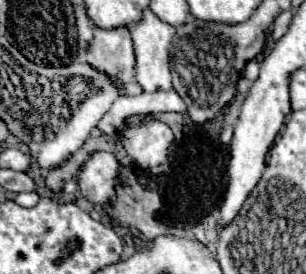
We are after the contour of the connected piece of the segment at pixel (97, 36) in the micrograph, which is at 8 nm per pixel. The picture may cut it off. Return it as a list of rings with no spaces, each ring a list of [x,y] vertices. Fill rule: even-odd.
[[[94,26],[92,42],[88,44],[78,40],[78,50],[94,70],[108,74],[108,78],[112,78],[112,82],[116,82],[126,96],[136,96],[142,92],[140,84],[134,80],[136,56],[126,26],[116,30],[100,30]]]

